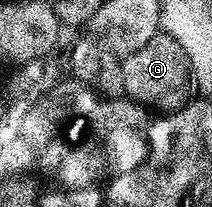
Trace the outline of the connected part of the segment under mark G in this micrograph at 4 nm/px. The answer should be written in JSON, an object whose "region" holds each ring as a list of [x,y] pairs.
{"region":[[[160,33],[149,41],[149,45],[144,45],[137,49],[137,53],[123,55],[121,59],[123,68],[121,77],[123,78],[123,95],[126,98],[135,100],[144,108],[161,107],[165,113],[178,111],[184,103],[188,102],[189,94],[187,90],[193,87],[193,76],[191,74],[191,62],[177,45],[177,41],[172,35]]]}

